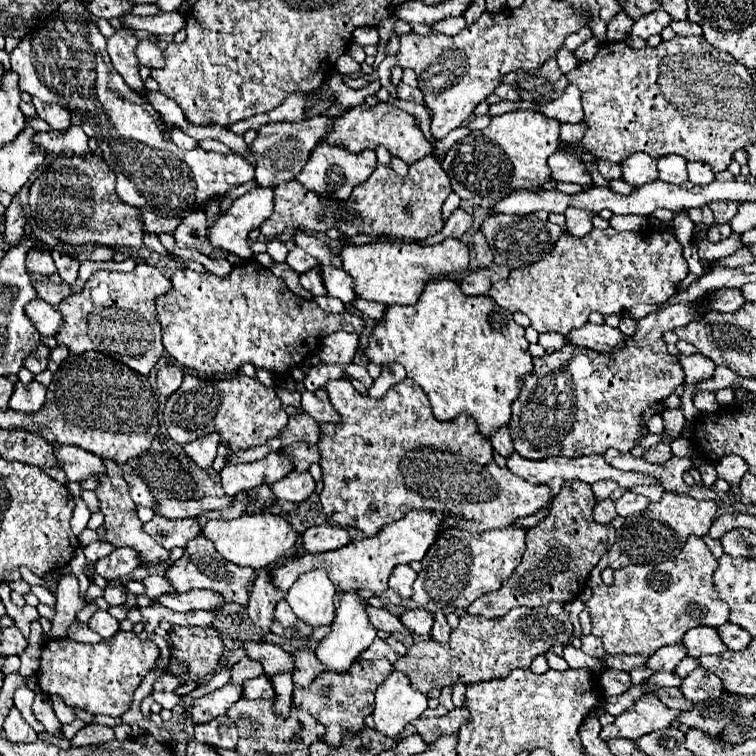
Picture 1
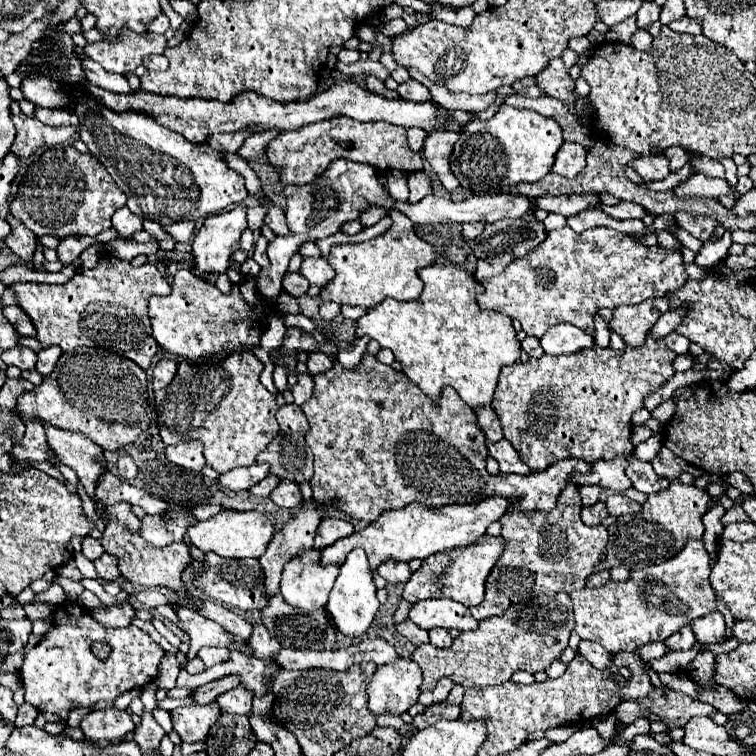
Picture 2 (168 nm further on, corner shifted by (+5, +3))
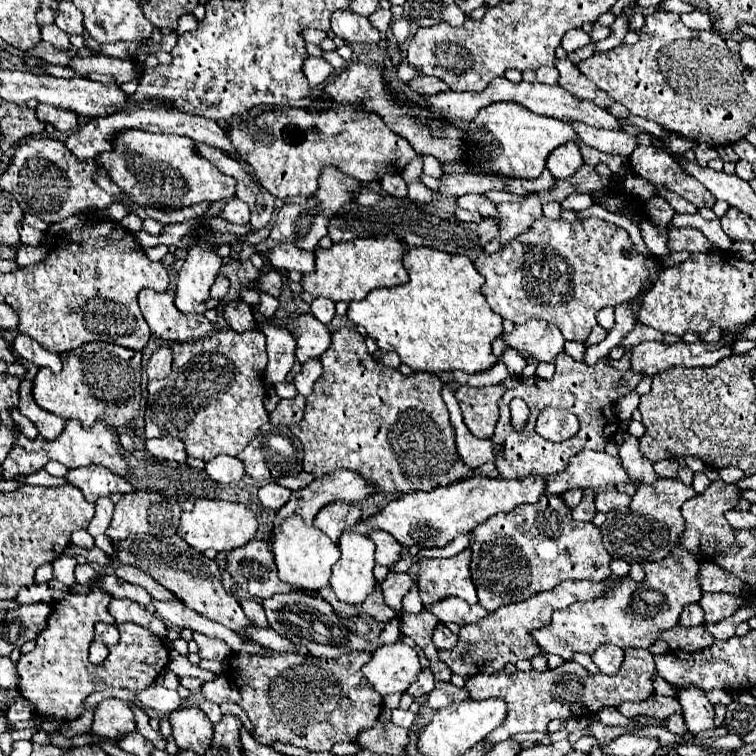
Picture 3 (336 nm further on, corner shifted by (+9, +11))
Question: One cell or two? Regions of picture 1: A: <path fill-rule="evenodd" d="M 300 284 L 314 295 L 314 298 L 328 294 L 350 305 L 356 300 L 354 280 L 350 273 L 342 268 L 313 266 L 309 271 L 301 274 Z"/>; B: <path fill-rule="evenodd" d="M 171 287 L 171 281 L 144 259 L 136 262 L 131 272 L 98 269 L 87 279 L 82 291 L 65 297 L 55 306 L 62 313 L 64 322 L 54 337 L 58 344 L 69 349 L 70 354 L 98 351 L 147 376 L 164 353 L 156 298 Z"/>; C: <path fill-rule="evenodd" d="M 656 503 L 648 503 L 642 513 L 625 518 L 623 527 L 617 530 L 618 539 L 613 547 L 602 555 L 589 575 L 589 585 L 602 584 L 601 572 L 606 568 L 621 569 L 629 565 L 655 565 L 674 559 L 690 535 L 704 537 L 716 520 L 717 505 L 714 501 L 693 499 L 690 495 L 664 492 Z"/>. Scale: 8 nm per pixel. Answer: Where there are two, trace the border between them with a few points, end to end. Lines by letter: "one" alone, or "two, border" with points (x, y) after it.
A: two, border (320, 266), (320, 277), (328, 293)
B: one
C: one

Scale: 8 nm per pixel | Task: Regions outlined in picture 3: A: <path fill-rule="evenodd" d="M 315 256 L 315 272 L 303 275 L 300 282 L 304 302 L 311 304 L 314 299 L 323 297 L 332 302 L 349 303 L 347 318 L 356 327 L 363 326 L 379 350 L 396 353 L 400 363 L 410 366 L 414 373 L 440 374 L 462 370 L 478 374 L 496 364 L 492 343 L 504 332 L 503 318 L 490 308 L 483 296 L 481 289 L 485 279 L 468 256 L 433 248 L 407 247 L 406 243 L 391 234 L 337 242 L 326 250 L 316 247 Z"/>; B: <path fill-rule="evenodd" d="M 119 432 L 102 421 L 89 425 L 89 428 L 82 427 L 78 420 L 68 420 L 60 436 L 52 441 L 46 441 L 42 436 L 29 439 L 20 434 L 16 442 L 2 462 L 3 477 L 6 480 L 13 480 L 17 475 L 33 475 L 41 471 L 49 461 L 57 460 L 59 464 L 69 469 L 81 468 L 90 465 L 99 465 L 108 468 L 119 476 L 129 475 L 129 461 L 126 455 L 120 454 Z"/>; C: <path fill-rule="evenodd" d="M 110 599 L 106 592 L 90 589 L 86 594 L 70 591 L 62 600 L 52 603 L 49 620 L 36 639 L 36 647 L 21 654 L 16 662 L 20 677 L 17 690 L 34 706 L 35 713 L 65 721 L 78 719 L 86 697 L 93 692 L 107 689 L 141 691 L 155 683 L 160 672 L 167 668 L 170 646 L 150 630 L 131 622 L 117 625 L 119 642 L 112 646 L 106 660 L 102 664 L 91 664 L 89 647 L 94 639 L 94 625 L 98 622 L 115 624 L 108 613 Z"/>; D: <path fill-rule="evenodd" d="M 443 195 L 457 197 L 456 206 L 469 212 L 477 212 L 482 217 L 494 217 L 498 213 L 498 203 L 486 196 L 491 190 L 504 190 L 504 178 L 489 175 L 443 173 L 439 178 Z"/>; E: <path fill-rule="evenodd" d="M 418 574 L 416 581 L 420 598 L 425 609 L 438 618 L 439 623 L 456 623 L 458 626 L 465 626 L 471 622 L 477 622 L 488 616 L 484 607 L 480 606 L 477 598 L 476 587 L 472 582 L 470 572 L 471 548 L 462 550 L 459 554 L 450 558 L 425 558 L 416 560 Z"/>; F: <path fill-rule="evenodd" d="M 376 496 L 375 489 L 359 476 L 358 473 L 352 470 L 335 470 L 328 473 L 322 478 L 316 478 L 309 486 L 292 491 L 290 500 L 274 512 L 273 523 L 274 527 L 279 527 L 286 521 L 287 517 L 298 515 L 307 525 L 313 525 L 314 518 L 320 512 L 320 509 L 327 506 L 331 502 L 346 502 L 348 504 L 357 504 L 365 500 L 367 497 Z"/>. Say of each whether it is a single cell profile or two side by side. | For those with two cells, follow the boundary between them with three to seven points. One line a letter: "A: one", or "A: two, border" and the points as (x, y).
A: two, border (409, 247), (402, 258), (408, 274), (405, 283), (375, 287), (361, 299), (349, 303)
B: one
C: one
D: two, border (485, 193), (465, 193), (457, 197)
E: two, border (478, 603), (469, 603), (464, 599), (450, 595), (438, 599), (425, 607)
F: one

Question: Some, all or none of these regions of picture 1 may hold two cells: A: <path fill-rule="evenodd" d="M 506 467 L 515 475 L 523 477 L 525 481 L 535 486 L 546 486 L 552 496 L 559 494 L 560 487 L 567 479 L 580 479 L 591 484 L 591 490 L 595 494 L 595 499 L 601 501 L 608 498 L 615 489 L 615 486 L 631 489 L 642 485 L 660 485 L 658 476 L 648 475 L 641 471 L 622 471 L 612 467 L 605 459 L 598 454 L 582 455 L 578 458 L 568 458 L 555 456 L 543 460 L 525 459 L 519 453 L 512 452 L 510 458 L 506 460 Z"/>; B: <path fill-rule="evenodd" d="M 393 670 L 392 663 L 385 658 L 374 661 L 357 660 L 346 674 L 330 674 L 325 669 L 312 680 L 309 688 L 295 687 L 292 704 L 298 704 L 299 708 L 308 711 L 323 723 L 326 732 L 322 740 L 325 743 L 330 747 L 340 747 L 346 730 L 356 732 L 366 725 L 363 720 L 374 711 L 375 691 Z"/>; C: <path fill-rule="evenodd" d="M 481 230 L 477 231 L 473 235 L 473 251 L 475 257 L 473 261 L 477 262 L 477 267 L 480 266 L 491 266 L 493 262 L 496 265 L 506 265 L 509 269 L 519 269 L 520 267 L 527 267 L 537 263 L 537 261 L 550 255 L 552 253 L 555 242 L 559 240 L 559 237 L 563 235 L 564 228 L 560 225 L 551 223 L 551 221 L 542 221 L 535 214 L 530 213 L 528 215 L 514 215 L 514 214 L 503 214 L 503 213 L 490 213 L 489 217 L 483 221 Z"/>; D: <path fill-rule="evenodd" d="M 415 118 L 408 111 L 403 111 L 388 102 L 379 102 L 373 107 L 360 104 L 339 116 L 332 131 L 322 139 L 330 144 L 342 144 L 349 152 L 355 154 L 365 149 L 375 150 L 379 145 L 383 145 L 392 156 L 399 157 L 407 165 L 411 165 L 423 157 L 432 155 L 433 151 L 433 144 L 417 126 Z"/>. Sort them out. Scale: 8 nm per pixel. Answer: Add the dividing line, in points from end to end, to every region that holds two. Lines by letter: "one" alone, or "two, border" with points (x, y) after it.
A: two, border (591, 484), (601, 479), (611, 479), (615, 485)
B: one
C: two, border (481, 230), (488, 246), (494, 261)
D: one

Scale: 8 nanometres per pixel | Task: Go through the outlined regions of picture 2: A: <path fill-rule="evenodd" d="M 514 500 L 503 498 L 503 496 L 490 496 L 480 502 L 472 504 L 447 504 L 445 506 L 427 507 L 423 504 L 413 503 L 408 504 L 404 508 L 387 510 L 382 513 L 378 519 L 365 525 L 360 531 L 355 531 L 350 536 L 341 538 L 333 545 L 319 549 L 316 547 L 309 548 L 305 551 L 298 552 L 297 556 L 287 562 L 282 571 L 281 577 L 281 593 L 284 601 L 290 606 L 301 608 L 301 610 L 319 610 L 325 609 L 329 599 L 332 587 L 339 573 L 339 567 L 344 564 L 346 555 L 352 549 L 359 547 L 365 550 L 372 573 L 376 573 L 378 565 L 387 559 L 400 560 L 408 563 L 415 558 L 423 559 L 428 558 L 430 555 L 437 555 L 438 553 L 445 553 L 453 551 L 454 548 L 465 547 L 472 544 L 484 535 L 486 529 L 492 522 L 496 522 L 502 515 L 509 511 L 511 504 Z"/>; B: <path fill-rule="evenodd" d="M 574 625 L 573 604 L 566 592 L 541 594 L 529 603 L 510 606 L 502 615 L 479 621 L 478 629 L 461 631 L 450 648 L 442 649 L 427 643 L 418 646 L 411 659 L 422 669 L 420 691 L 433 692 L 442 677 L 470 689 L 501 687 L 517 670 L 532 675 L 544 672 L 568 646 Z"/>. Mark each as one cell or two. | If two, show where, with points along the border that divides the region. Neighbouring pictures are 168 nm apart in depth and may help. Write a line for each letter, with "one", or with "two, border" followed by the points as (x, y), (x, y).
A: two, border (322, 549), (320, 562), (322, 564), (335, 564), (338, 567)
B: one

